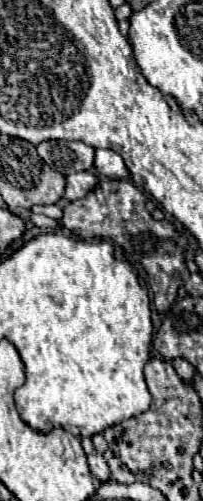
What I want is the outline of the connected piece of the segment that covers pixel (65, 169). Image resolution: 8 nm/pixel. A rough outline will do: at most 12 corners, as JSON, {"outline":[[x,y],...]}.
{"outline":[[48,140],[40,158],[60,174],[92,168],[94,148]]}

